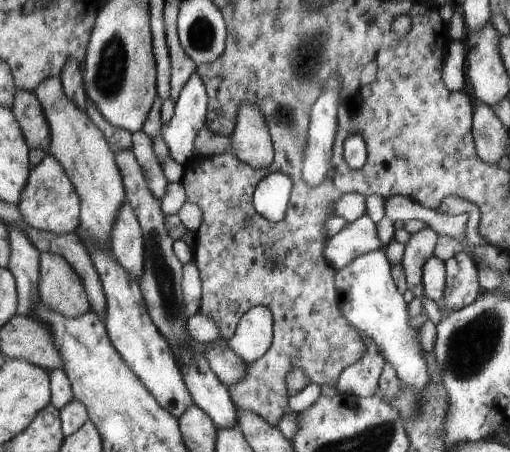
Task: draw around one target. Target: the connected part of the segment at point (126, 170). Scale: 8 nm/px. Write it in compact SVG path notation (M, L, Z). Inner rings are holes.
M118 151L115 153L115 162L122 176L124 195L128 205L138 218L142 237L144 238L144 273L137 279L140 293L144 297L144 307L152 319L156 329L167 339L170 347L180 347L180 341L192 343L192 347L198 353L204 353L203 344L194 341L186 329L186 309L182 307L181 277L183 275L183 264L178 260L172 250L173 239L166 231L166 219L161 210L160 200L154 197L152 191L146 185L146 179L134 154L131 151Z

